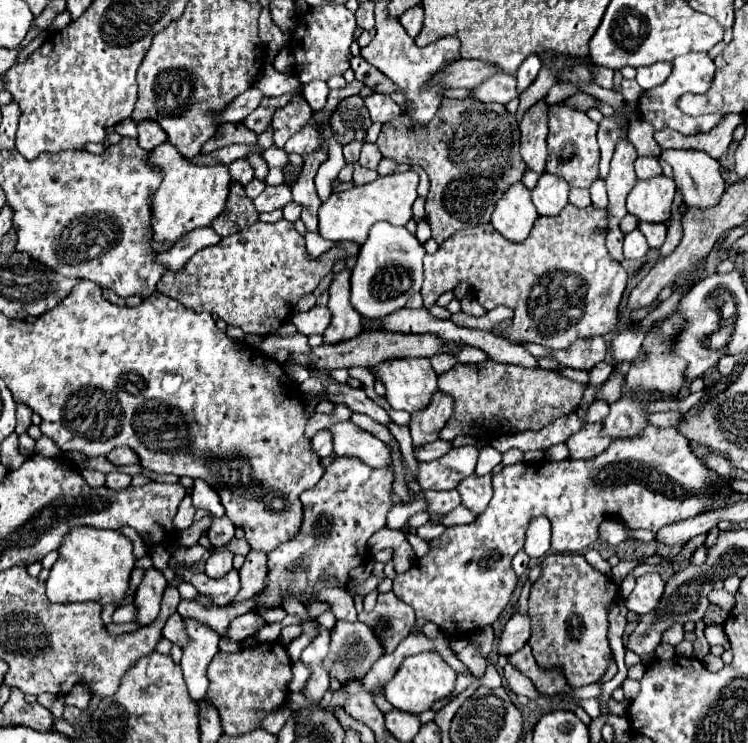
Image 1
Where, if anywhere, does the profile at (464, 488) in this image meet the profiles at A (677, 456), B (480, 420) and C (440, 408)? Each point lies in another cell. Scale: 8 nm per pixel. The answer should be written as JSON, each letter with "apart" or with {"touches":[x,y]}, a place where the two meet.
{"A":{"touches":[490,498]},"B":"apart","C":"apart"}

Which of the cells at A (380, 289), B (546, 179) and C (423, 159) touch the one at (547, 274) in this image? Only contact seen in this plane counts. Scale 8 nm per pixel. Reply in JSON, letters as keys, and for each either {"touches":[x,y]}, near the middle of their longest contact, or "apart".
{"A":{"touches":[423,272]},"B":{"touches":[557,213]},"C":{"touches":[462,228]}}

